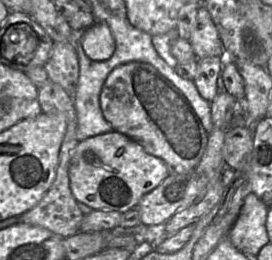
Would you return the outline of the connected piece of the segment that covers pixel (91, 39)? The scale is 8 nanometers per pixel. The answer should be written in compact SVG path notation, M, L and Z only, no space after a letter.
M95 21L92 26L77 35L74 39L75 45L78 40L81 40L85 53L93 61L106 61L110 59L116 49L115 39L109 26L104 22Z

